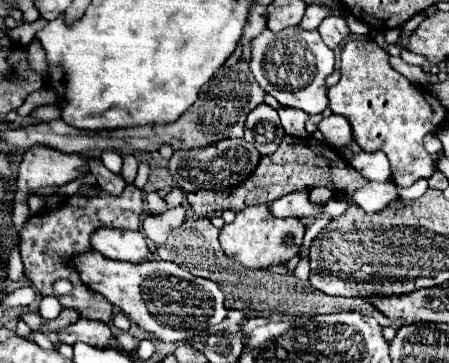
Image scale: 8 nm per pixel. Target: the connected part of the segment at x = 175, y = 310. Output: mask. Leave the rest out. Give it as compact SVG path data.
M89 251L79 253L69 263L75 267L87 287L101 293L111 305L119 307L141 329L165 343L187 341L195 337L195 333L203 333L203 329L209 325L221 323L227 315L223 293L217 283L193 277L189 271L169 261L147 259L143 263L131 265L127 261L107 259L97 251Z

